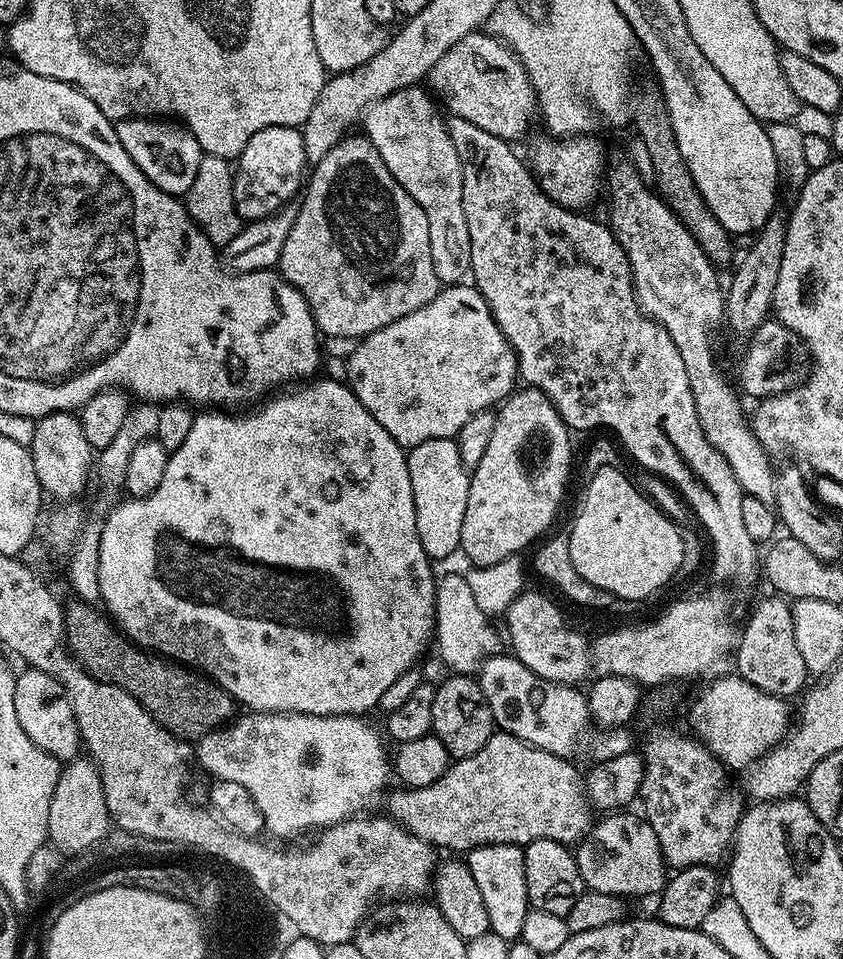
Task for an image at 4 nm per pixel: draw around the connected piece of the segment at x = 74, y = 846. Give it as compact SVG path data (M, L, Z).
M77 758L63 765L50 800L48 840L53 848L65 854L84 852L95 848L110 831L110 817L100 771L91 758Z

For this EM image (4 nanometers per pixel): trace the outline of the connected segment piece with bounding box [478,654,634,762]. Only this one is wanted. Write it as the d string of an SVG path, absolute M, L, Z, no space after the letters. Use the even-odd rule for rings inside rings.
M515 654L507 655L491 656L478 669L480 689L482 694L486 694L486 702L490 702L492 718L499 731L514 734L514 738L518 738L530 746L541 748L550 754L565 758L576 758L579 752L584 752L587 748L589 761L592 762L618 758L622 754L633 751L632 736L628 733L629 729L627 727L607 730L597 730L594 727L594 721L588 706L588 697L583 691L580 693L581 689L579 687L550 682L546 678L534 674L534 670L527 668Z

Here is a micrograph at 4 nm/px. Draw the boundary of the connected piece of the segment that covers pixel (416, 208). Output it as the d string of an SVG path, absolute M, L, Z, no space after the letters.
M366 135L350 136L338 141L329 153L311 169L306 180L306 187L302 192L302 199L296 209L296 221L290 230L290 235L286 238L286 246L282 246L282 258L278 265L278 271L284 280L293 284L306 298L316 323L316 330L325 337L356 336L355 338L363 338L369 336L374 330L382 326L390 326L390 322L398 322L398 318L406 318L406 314L414 314L414 310L426 306L426 302L434 299L442 287L438 275L434 274L434 264L430 256L429 223L422 207L395 180L393 174L386 168L386 163L383 162L379 151L375 149Z

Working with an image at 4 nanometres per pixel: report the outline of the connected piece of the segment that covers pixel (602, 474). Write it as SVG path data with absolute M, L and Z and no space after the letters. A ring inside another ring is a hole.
M619 467L604 468L590 476L584 501L580 504L580 513L572 524L572 532L567 533L570 562L574 562L574 570L578 570L586 582L606 590L617 601L644 600L674 580L678 566L682 566L684 547L681 529L635 483L632 485L627 474L622 471Z

